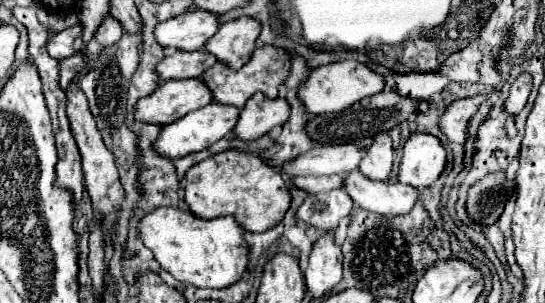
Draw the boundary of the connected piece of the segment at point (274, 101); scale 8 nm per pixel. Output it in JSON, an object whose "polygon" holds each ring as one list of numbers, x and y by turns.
{"polygon":[[262,92,254,94,240,112,240,120,234,128,242,140,254,140,274,126,284,126,290,116,290,104,286,98,266,98]]}

